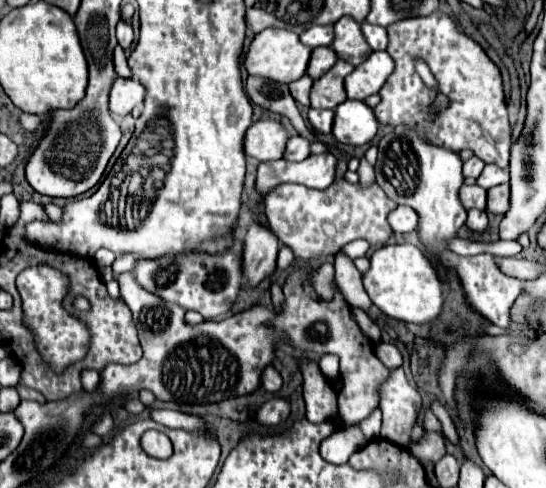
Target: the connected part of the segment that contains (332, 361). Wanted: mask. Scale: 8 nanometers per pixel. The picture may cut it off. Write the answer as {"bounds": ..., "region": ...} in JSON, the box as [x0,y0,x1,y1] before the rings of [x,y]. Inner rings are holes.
{"bounds":[319,355,339,377],"region":[[[323,355],[319,361],[319,367],[325,373],[325,377],[339,375],[339,359],[335,359],[335,355]]]}

